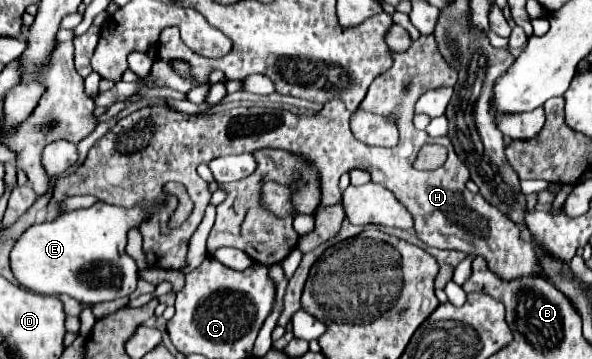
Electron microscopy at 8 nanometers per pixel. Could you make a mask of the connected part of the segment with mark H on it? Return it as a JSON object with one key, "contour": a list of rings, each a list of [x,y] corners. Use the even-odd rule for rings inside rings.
{"contour":[[[434,34],[430,36],[420,36],[418,40],[414,40],[410,44],[410,48],[406,52],[396,52],[390,48],[390,54],[394,54],[394,64],[392,70],[386,72],[386,76],[392,76],[392,104],[394,112],[398,112],[398,130],[400,130],[400,142],[396,148],[378,148],[378,146],[368,146],[358,142],[352,132],[350,132],[350,112],[344,108],[344,102],[334,98],[330,102],[326,102],[326,110],[318,112],[316,116],[298,116],[292,114],[288,110],[282,108],[258,108],[258,106],[238,106],[238,108],[230,108],[224,112],[216,112],[216,114],[204,114],[204,116],[188,116],[182,112],[176,112],[168,106],[146,106],[138,112],[132,112],[130,116],[122,118],[110,132],[106,132],[88,152],[86,160],[76,168],[76,172],[62,176],[56,180],[54,184],[54,198],[60,202],[64,196],[76,196],[76,194],[92,194],[102,202],[108,204],[118,204],[118,206],[136,206],[142,202],[150,202],[152,198],[156,200],[158,194],[162,192],[166,182],[180,182],[184,184],[190,200],[194,202],[194,210],[192,214],[186,218],[184,224],[180,224],[178,228],[170,228],[168,220],[172,214],[162,214],[162,230],[154,230],[154,222],[150,220],[148,224],[142,226],[142,238],[144,238],[144,252],[146,258],[158,254],[158,268],[172,268],[178,270],[184,266],[186,262],[186,252],[188,252],[188,242],[190,236],[194,234],[194,230],[198,228],[200,220],[204,218],[204,208],[210,202],[210,190],[208,184],[196,174],[198,164],[202,162],[210,162],[218,156],[228,156],[228,154],[242,154],[242,152],[254,152],[256,148],[282,148],[282,150],[290,150],[294,154],[304,156],[310,164],[320,168],[320,180],[322,180],[322,204],[320,206],[330,206],[338,202],[340,196],[340,188],[338,188],[338,180],[344,172],[350,172],[352,168],[364,168],[372,174],[372,182],[380,182],[384,184],[388,190],[392,190],[398,200],[408,208],[408,212],[414,218],[414,226],[416,226],[416,234],[418,238],[422,238],[424,244],[432,246],[432,248],[440,248],[440,250],[460,250],[472,256],[484,256],[490,270],[496,272],[500,278],[512,280],[518,278],[522,274],[540,274],[538,268],[538,258],[536,258],[536,250],[532,244],[524,244],[520,240],[520,230],[514,226],[514,222],[510,218],[506,218],[506,214],[502,214],[496,206],[488,204],[480,194],[474,194],[466,188],[466,180],[468,180],[468,170],[464,166],[462,160],[456,160],[456,152],[452,148],[452,142],[448,136],[442,138],[432,138],[428,136],[424,130],[416,130],[412,124],[414,118],[414,102],[418,102],[418,98],[432,88],[440,88],[440,86],[454,86],[458,80],[458,74],[454,74],[454,70],[450,70],[450,66],[446,66],[446,60],[442,58],[442,54],[438,54],[438,44],[434,40]],[[404,86],[408,86],[410,90],[402,90]],[[424,144],[440,144],[448,150],[448,160],[436,168],[436,170],[414,170],[412,162],[416,160],[418,150]],[[94,160],[102,160],[98,164],[98,168],[102,168],[102,174],[98,172],[98,176],[102,178],[94,178]]]}

